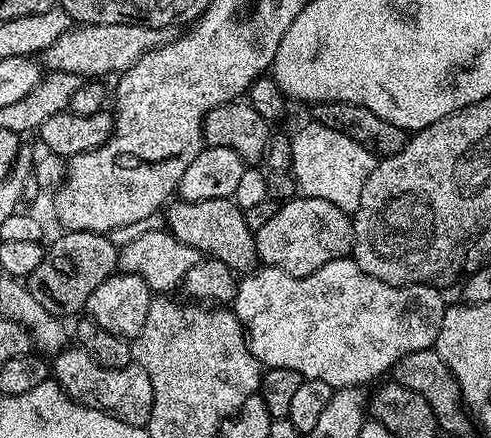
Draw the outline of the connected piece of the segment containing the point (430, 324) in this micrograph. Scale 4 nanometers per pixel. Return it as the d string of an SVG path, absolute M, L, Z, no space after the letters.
M346 256L331 260L327 264L323 264L323 268L311 272L311 276L303 276L302 278L291 276L274 266L254 269L238 281L237 295L232 300L231 309L237 315L237 319L240 320L242 326L245 327L245 337L249 340L249 350L256 356L262 367L291 368L291 372L299 372L302 379L323 380L323 384L334 388L347 386L361 388L366 385L364 382L374 381L373 383L376 383L382 376L388 375L403 356L407 356L411 352L423 352L436 347L439 328L443 324L443 316L447 309L447 303L441 299L441 294L436 290L437 288L433 284L392 286L383 280L375 280L375 276L367 276L367 272L363 272L363 268L359 268L359 264L353 261L352 257Z

